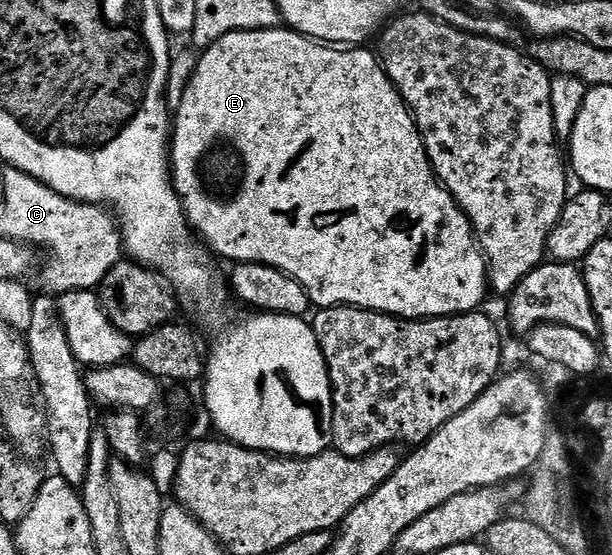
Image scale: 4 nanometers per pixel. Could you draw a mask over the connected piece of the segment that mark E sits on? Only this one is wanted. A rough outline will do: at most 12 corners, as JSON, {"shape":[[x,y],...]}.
{"shape":[[370,48],[201,51],[174,191],[315,307],[473,314],[486,257]]}

